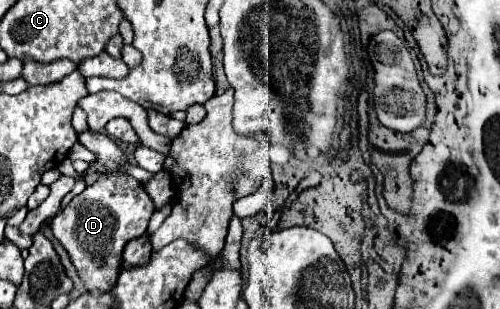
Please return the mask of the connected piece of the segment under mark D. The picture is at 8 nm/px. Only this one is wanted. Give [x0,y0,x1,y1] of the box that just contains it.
[52,173,154,293]

